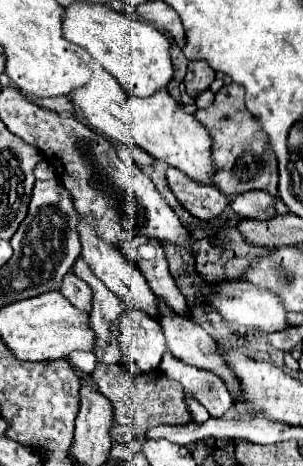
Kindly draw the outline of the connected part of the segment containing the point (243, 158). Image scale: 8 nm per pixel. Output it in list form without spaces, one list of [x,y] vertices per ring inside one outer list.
[[[238,84],[222,86],[216,92],[214,102],[204,110],[196,110],[194,116],[200,124],[204,124],[204,128],[210,132],[210,138],[214,140],[212,144],[214,180],[212,182],[218,190],[222,190],[230,200],[248,190],[264,190],[276,196],[278,192],[276,158],[266,142],[264,132],[260,130],[260,124],[244,106],[242,86]]]

